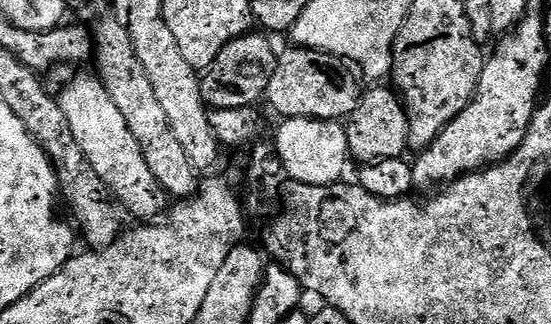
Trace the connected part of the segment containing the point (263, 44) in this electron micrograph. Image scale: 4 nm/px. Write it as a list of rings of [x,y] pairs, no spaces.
[[[249,32],[235,40],[231,40],[222,48],[221,53],[214,59],[209,69],[200,79],[203,102],[210,109],[241,109],[254,107],[257,100],[266,95],[268,82],[276,70],[278,64],[278,53],[275,52],[268,35],[261,32]]]

